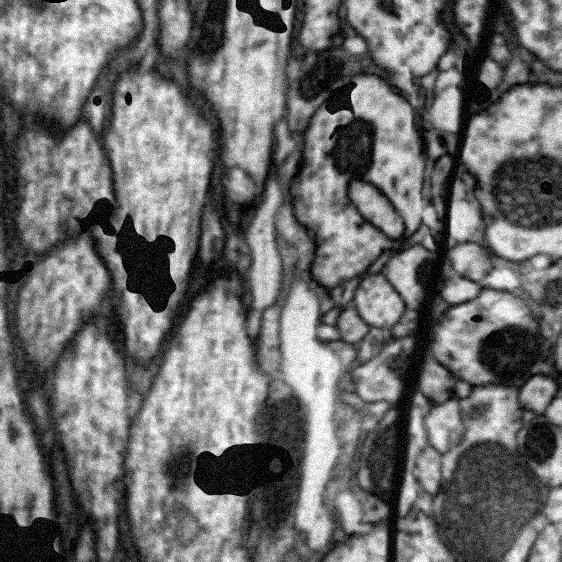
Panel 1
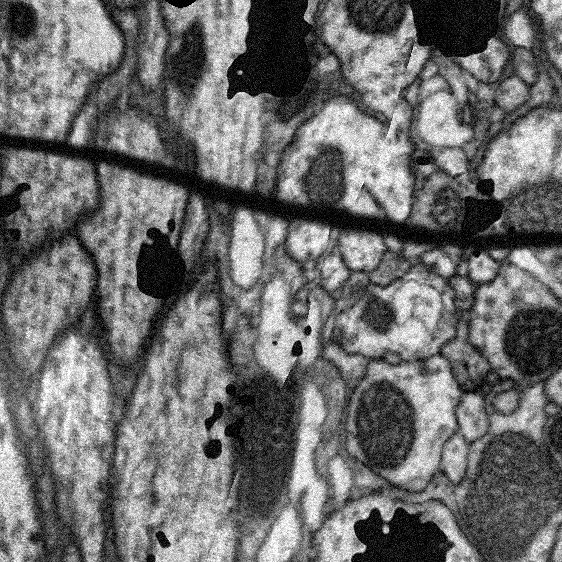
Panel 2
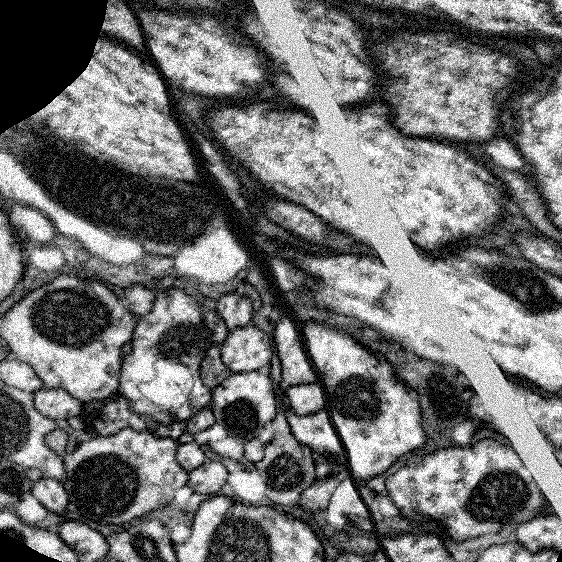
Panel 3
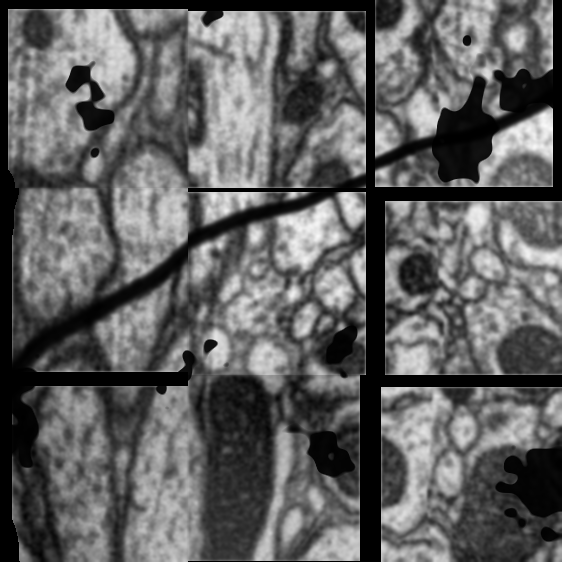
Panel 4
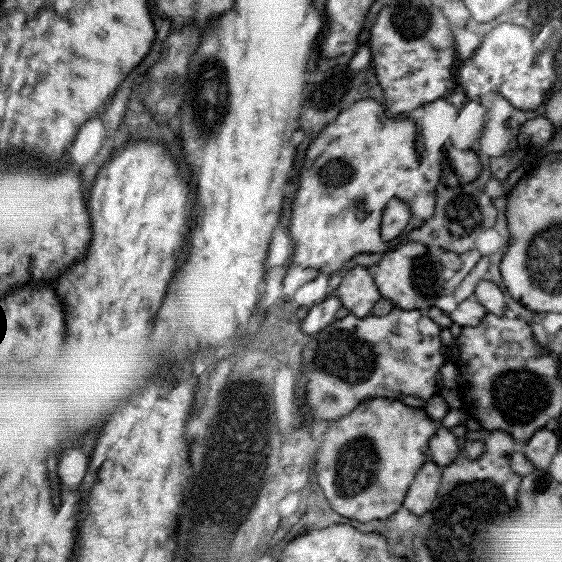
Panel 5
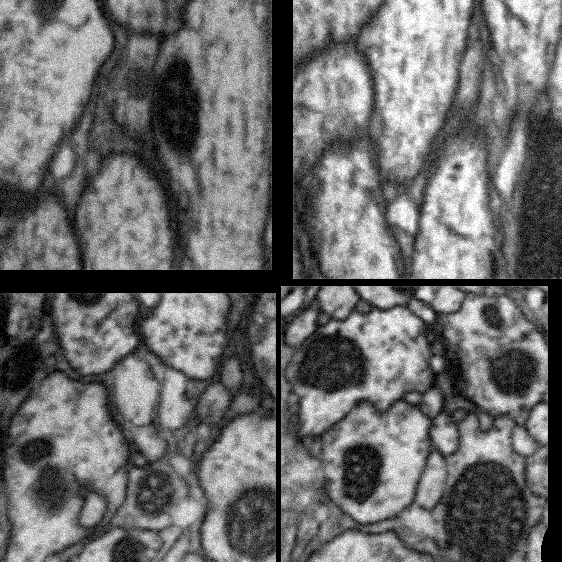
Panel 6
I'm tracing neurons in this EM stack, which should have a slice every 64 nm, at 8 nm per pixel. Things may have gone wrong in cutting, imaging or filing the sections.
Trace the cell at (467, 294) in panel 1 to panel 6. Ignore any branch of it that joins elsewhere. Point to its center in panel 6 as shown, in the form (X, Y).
(448, 300)

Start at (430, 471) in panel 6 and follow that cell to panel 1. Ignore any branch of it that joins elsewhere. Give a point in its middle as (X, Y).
(429, 467)

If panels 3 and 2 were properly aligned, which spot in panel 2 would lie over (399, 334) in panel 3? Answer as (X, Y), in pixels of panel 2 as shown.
(254, 169)

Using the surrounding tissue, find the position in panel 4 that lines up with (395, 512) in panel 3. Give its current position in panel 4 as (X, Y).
(422, 87)

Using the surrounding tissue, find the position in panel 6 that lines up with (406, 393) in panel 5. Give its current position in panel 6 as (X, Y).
(400, 388)

